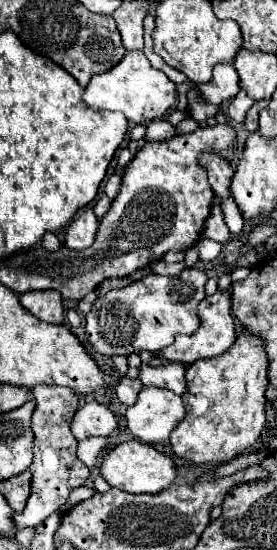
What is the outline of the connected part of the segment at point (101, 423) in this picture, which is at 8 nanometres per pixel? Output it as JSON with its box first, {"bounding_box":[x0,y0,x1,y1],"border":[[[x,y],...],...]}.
{"bounding_box":[71,400,117,440],"border":[[[93,400],[75,412],[71,430],[77,440],[89,436],[109,436],[113,430],[117,430],[117,418],[107,406]]]}

